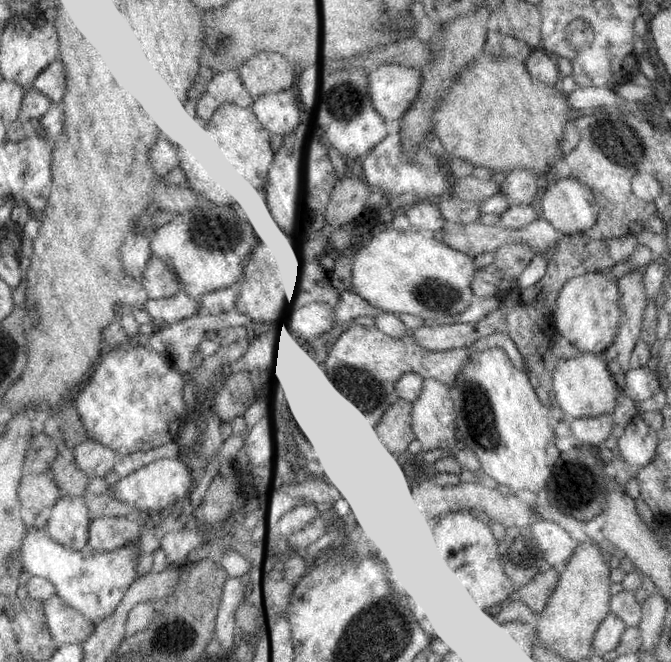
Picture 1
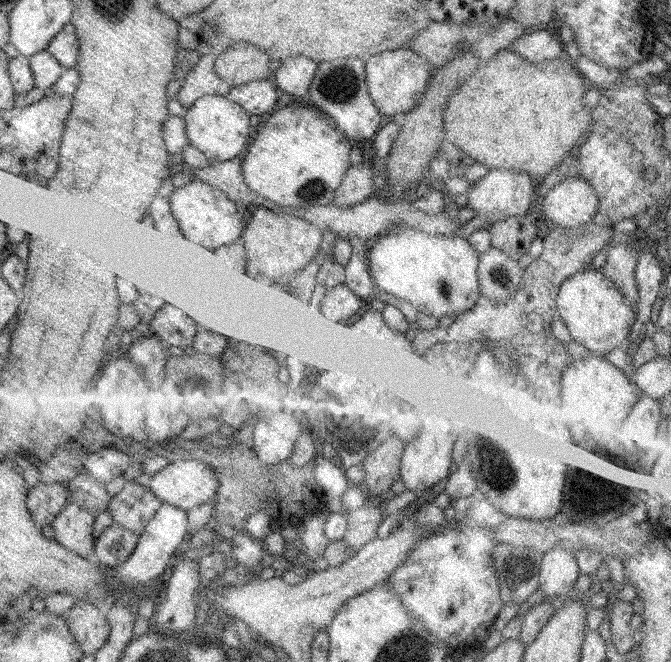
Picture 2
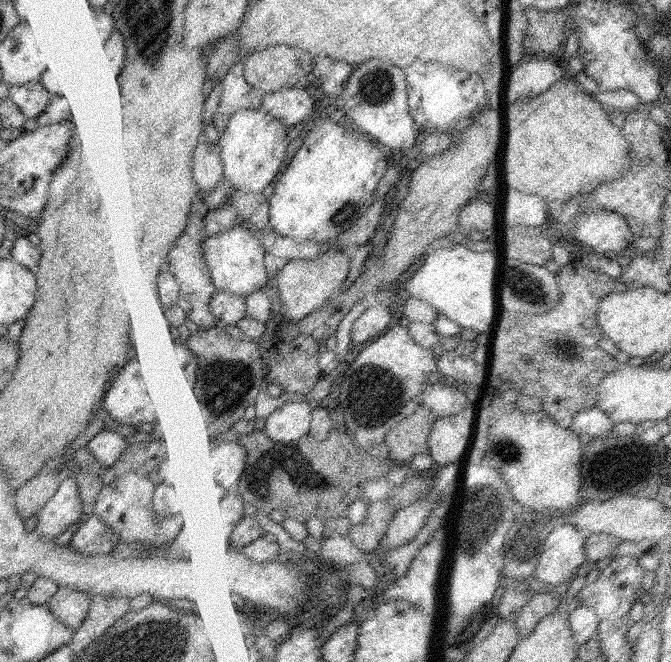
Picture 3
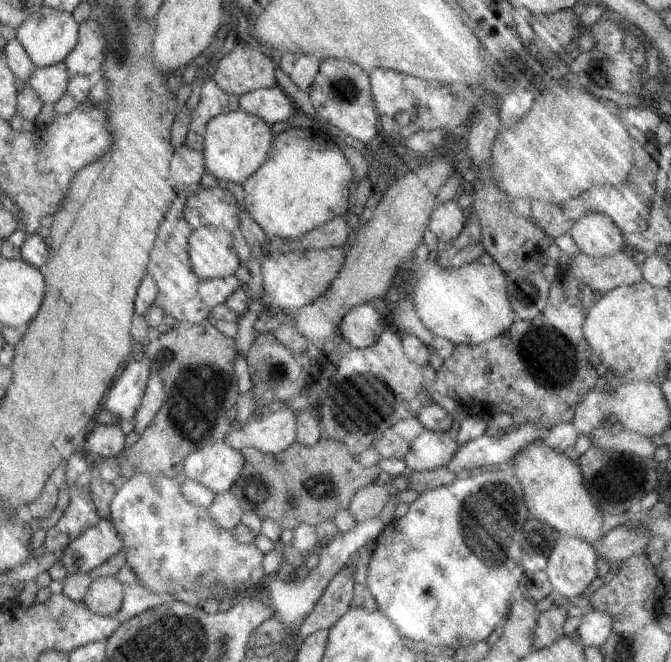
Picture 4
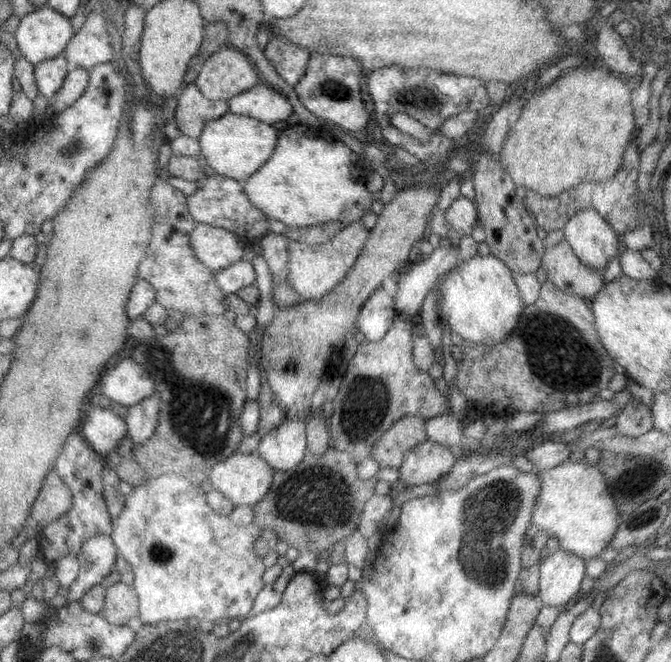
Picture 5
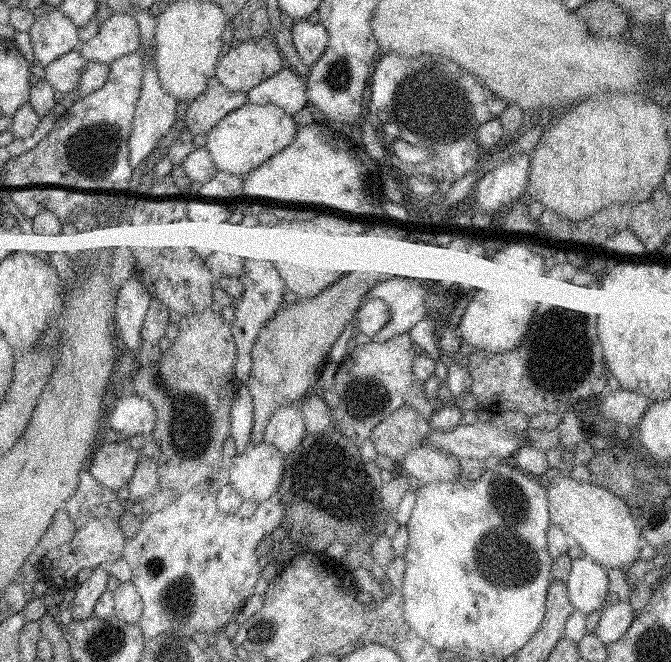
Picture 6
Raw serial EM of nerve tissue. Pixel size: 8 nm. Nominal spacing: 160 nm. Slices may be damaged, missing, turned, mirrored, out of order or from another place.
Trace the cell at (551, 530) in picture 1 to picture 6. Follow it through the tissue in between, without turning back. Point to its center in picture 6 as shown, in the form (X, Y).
(587, 589)

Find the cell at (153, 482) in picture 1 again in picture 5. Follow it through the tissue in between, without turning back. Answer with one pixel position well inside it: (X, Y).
(245, 480)

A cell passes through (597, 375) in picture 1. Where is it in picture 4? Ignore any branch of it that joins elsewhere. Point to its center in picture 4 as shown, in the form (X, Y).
(640, 407)

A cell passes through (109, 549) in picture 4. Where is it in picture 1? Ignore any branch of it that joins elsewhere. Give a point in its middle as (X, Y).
(104, 535)

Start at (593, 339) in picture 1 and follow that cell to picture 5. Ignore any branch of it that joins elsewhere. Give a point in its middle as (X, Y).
(646, 330)

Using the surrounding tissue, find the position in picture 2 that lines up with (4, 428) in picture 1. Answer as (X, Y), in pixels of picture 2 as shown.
(17, 431)

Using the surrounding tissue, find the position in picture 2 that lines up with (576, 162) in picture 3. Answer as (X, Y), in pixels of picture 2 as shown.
(565, 136)

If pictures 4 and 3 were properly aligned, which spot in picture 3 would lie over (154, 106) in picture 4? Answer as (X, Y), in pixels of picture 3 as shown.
(180, 107)

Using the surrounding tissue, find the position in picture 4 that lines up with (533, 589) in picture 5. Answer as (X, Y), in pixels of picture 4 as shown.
(550, 583)

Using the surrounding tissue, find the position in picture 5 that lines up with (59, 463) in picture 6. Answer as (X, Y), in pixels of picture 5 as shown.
(46, 415)

